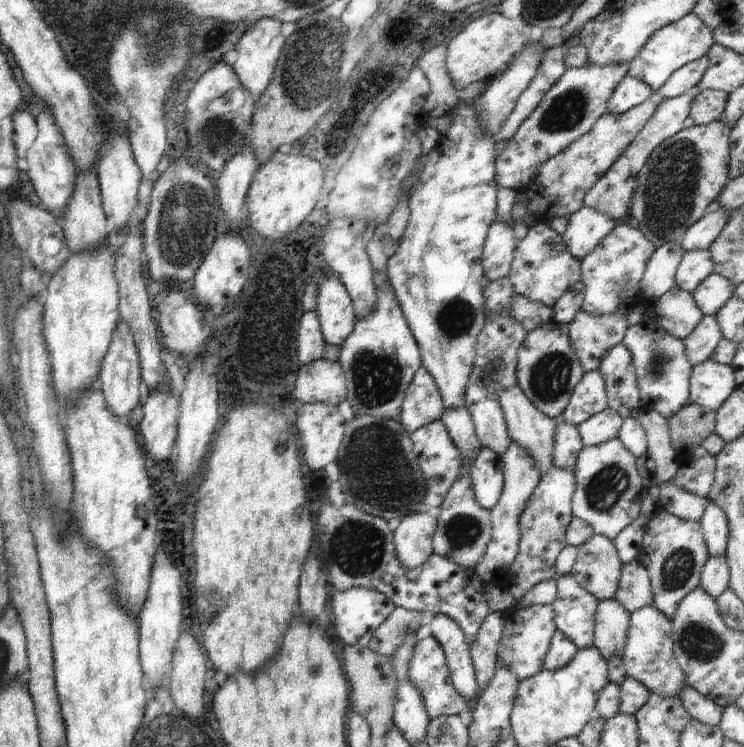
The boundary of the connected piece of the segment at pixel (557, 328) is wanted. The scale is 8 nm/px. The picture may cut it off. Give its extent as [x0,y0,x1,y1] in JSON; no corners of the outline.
[516,321,583,418]

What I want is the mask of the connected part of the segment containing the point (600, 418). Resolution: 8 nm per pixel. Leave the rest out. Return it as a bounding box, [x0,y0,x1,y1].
[578,407,623,446]

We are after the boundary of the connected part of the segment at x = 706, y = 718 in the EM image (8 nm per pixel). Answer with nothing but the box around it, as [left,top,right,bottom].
[681,688,723,726]

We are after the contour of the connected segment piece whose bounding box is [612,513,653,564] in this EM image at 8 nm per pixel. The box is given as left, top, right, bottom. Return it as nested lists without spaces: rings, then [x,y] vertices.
[[[640,513],[640,516],[630,526],[627,526],[616,539],[612,540],[622,564],[628,564],[628,562],[636,560],[639,556],[639,547],[642,546],[644,532],[646,532],[649,522],[648,518],[652,519],[653,516],[644,516],[644,514]]]

